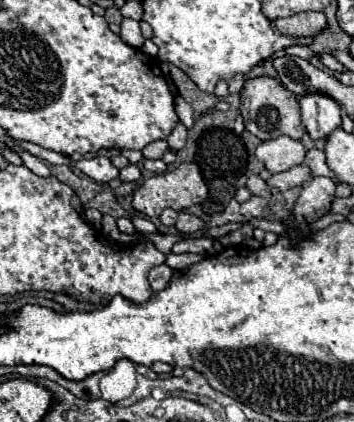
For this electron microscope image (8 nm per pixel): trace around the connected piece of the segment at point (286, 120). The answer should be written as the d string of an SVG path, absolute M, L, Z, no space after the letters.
M267 76L245 80L245 88L241 96L241 116L245 120L245 128L261 140L273 140L277 136L289 136L301 140L305 134L299 116L299 102L295 100L295 96L291 96L291 92L287 92L287 88L279 84L279 80Z

